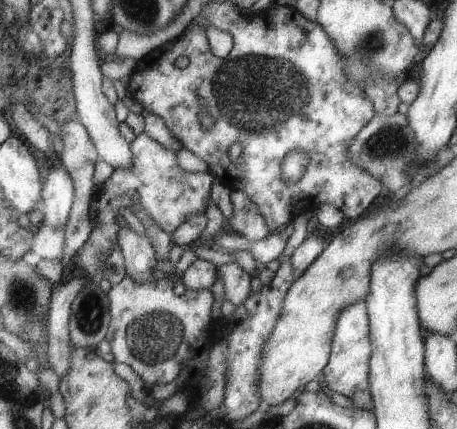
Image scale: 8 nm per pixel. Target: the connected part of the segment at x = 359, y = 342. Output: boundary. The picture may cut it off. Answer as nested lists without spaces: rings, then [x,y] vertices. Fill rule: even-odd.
[[[363,301],[345,307],[336,318],[330,355],[321,372],[323,387],[326,390],[342,394],[351,400],[353,407],[366,411],[371,411],[373,406],[368,381],[368,362],[371,354],[369,329],[368,312]]]

